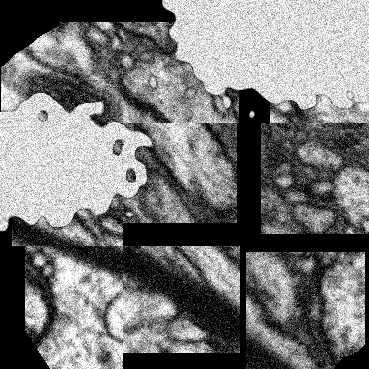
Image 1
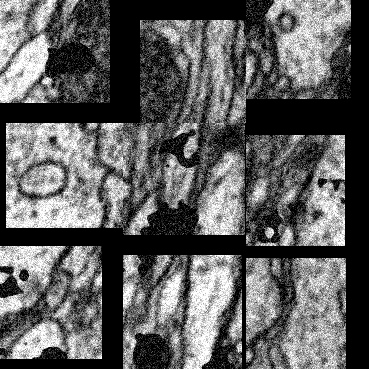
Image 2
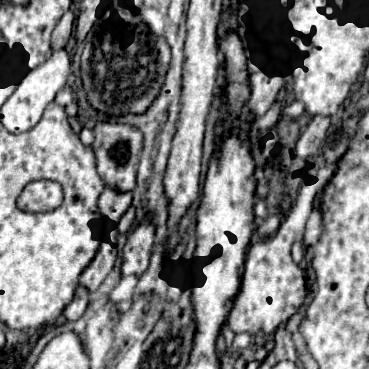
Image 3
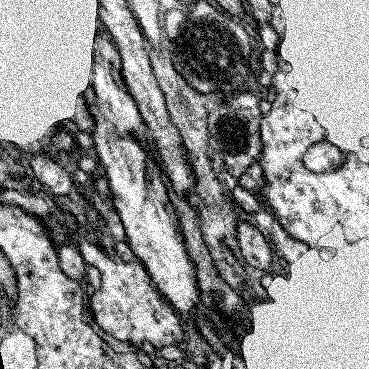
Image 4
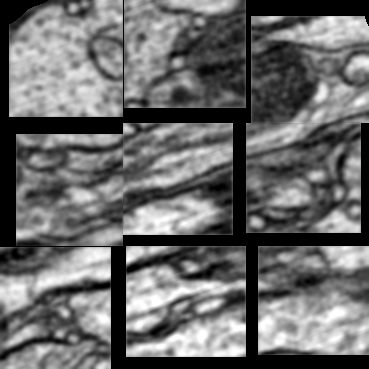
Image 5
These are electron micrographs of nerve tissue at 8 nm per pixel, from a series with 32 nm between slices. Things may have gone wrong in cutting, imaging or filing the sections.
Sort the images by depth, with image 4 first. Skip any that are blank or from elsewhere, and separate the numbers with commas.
4, 1, 3, 5, 2

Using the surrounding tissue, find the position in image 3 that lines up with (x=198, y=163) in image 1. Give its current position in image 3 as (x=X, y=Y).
(x=230, y=183)

